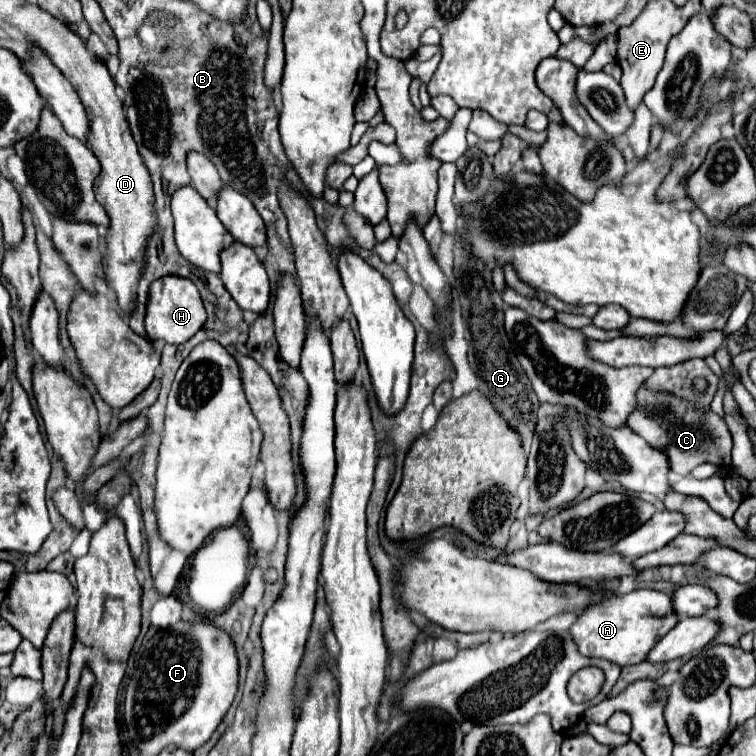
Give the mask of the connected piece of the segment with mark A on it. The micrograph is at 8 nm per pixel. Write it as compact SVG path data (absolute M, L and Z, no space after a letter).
M632 590L628 594L610 594L600 604L582 610L570 626L570 636L582 656L604 658L618 666L640 664L652 646L678 622L670 606L670 596L656 590Z

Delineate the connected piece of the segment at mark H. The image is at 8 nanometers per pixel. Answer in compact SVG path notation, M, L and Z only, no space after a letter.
M164 276L150 286L150 302L146 310L146 332L150 340L162 340L168 344L182 344L190 340L206 322L204 302L196 284L182 276Z

